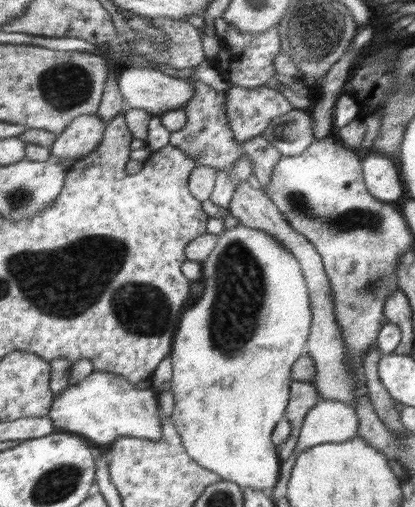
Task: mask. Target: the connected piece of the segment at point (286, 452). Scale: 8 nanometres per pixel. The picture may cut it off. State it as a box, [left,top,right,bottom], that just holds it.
[277,382,319,462]

